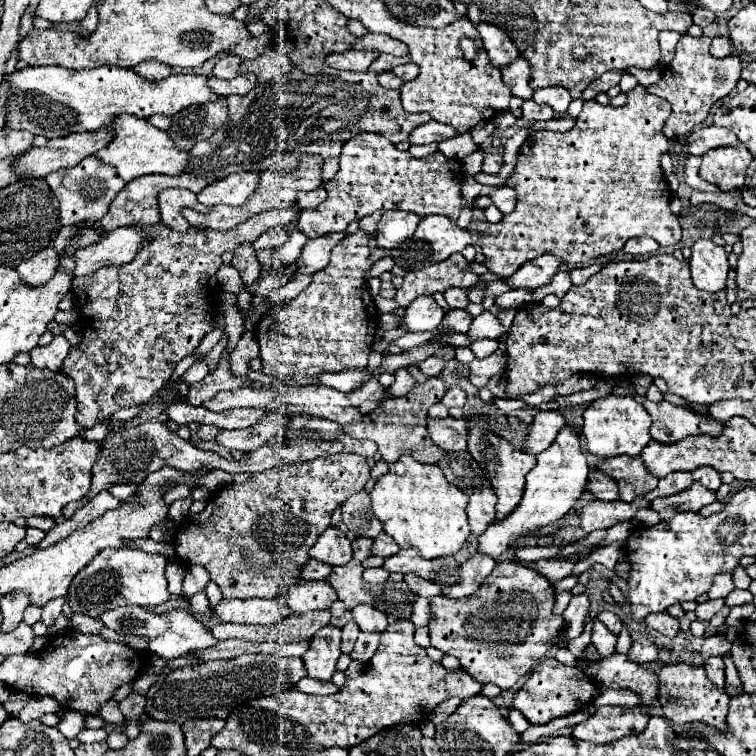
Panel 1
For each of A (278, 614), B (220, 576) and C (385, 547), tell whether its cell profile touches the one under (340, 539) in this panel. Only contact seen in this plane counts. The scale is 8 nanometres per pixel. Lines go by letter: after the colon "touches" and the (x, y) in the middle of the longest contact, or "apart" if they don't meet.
A: apart
B: touches (316, 540)
C: apart

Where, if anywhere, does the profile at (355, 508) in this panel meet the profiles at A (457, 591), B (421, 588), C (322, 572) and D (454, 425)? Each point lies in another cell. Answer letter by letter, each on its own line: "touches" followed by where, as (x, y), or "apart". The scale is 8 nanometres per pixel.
A: apart
B: apart
C: apart
D: apart

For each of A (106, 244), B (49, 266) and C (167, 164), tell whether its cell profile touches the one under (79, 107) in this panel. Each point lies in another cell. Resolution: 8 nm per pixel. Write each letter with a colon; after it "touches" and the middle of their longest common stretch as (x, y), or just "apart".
A: apart
B: apart
C: touches (126, 113)

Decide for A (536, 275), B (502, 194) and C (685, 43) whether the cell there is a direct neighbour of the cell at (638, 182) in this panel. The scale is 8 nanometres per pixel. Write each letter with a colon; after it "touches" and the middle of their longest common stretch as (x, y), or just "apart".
A: touches (532, 259)
B: touches (515, 198)
C: touches (668, 116)

